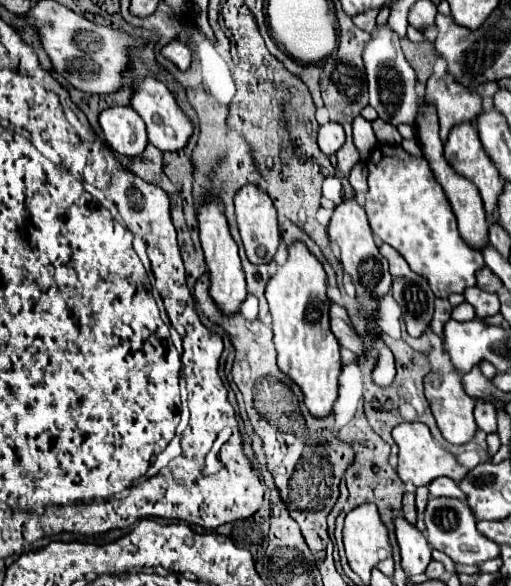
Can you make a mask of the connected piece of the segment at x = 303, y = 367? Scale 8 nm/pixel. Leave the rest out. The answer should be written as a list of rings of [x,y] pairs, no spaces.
[[[303,243],[289,247],[287,263],[267,285],[267,303],[273,317],[273,341],[279,369],[303,391],[309,413],[317,419],[327,417],[337,401],[339,387],[339,343],[329,329],[329,299],[325,289],[325,271]]]

